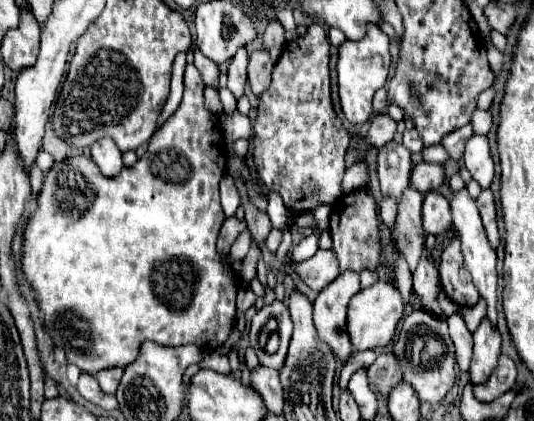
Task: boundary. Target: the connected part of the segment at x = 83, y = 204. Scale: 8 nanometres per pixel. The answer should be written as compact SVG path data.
M193 63L185 67L185 91L183 91L183 101L179 109L167 119L167 123L157 129L157 133L149 141L147 153L133 165L133 167L123 167L117 177L103 177L99 167L93 163L89 155L77 155L75 159L59 161L49 169L43 191L37 199L37 211L29 219L29 225L25 229L25 243L23 243L23 273L27 281L31 281L31 287L39 295L39 309L45 313L45 329L49 331L51 339L55 345L63 345L67 353L67 361L75 363L81 371L95 375L101 369L109 367L127 367L131 365L141 351L143 341L155 341L159 345L197 345L201 349L215 349L223 345L233 329L233 319L235 319L235 295L239 289L239 279L231 273L225 271L223 259L217 253L217 235L223 225L223 209L219 203L219 181L225 175L227 169L227 155L225 155L225 141L223 141L223 129L219 125L217 115L211 115L205 107L203 101L203 77L197 71Z

